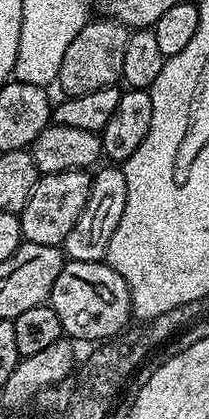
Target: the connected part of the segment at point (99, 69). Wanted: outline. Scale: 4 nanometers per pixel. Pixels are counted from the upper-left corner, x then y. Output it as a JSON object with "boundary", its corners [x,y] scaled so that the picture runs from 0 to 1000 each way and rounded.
{"boundary":[[[502,43],[416,50],[402,69],[364,79],[344,107],[325,107],[325,126],[306,126],[306,148],[287,153],[287,174],[268,191],[273,205],[297,205],[316,227],[459,222],[459,212],[550,205],[579,191],[593,117],[612,117],[622,74],[603,57],[569,55],[560,45]]]}

